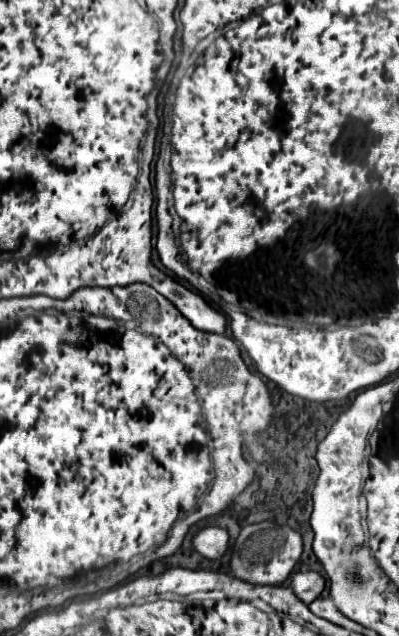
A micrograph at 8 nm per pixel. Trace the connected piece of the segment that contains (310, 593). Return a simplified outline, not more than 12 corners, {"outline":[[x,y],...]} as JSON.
{"outline":[[295,572],[291,590],[311,604],[325,580],[317,572]]}

